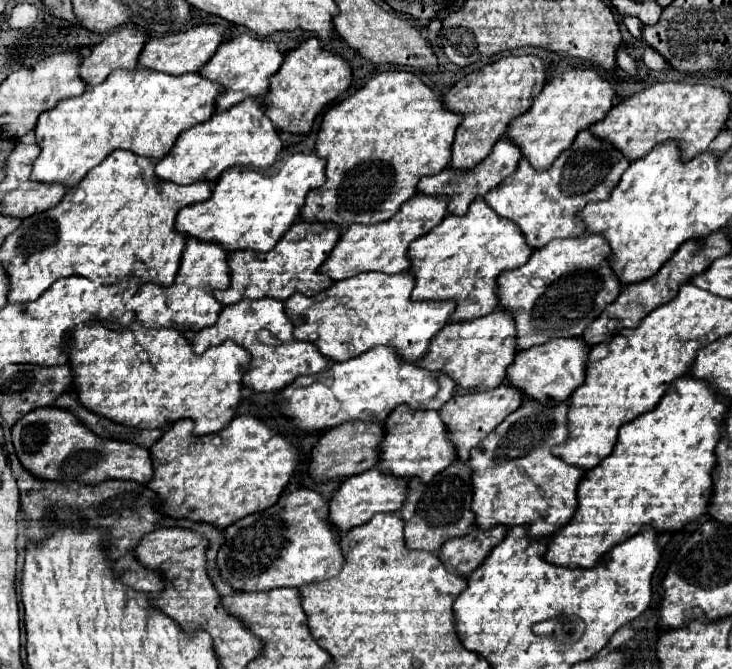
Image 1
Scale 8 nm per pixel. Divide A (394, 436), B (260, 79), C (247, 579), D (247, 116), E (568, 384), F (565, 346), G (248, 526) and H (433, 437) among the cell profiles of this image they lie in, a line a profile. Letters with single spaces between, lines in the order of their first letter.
A H
B
C G
D
E F

